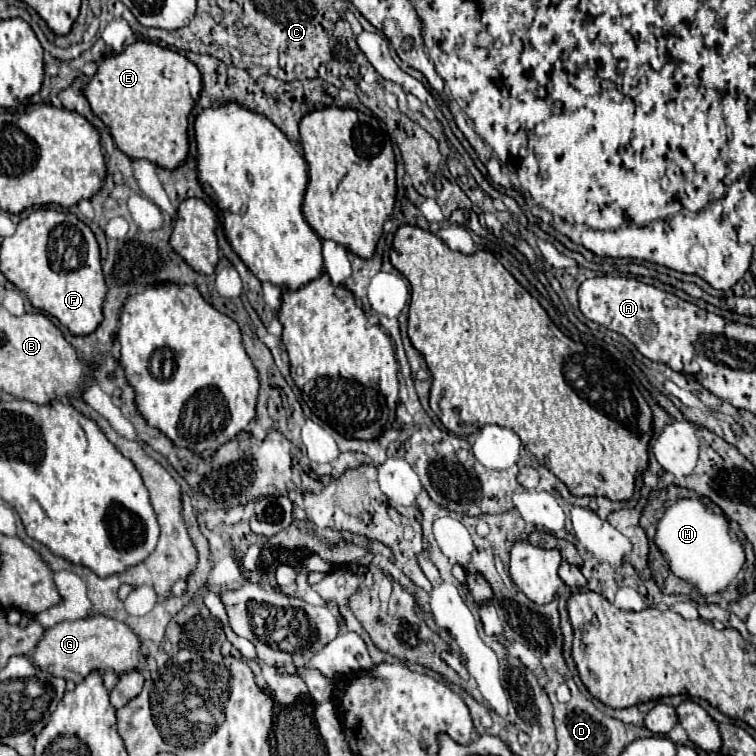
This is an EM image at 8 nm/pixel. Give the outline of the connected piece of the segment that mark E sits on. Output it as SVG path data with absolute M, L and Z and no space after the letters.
M136 41L122 53L108 53L98 61L96 75L84 87L92 113L110 129L114 143L130 159L148 159L164 169L176 169L188 155L188 115L202 89L202 79L192 61L178 51L148 41Z

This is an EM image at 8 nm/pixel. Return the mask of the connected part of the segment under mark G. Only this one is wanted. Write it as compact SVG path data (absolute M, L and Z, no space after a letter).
M94 615L78 621L62 621L56 627L46 629L44 637L32 653L32 663L36 667L74 683L84 681L94 669L98 669L100 673L114 671L116 675L136 671L140 669L144 659L146 657L140 651L138 635L126 623L110 619L106 615Z

